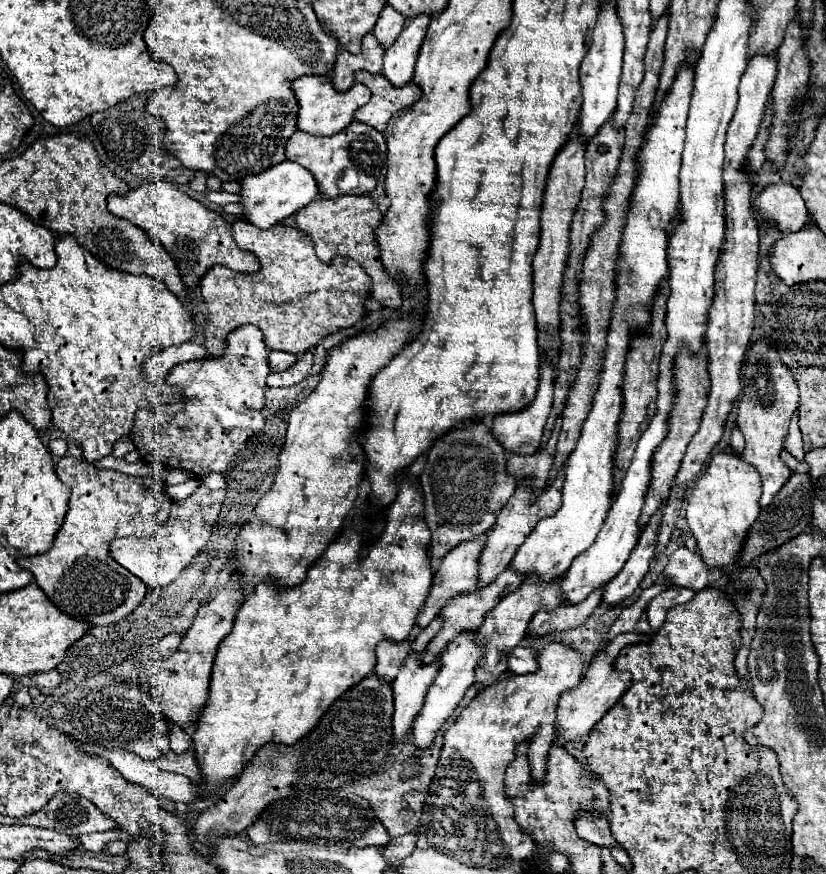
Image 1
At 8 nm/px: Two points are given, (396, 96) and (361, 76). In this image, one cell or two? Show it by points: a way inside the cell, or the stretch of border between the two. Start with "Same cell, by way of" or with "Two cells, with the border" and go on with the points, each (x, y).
Same cell, by way of (386, 93)

